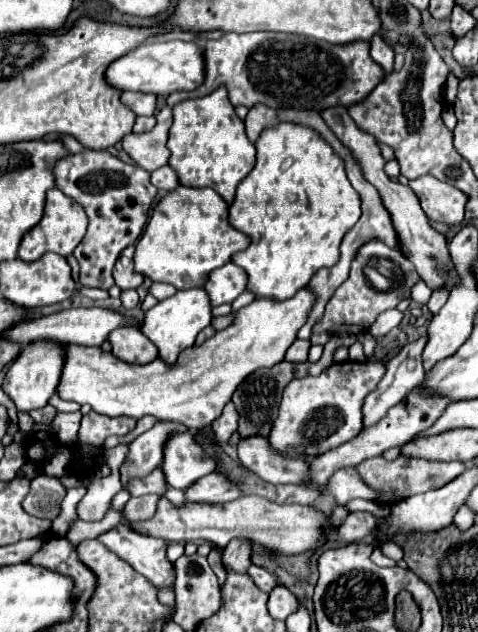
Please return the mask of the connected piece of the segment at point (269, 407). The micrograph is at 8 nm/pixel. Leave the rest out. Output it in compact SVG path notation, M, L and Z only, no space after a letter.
M281 361L275 367L269 369L257 369L253 371L233 393L233 403L237 405L237 413L239 413L239 427L237 433L241 435L241 439L245 437L269 437L269 431L273 427L273 421L277 419L277 409L279 409L279 401L281 401L281 393L285 389L285 385L297 375L297 377L305 377L311 373L317 375L317 365L309 365L309 363L289 363L289 361Z

